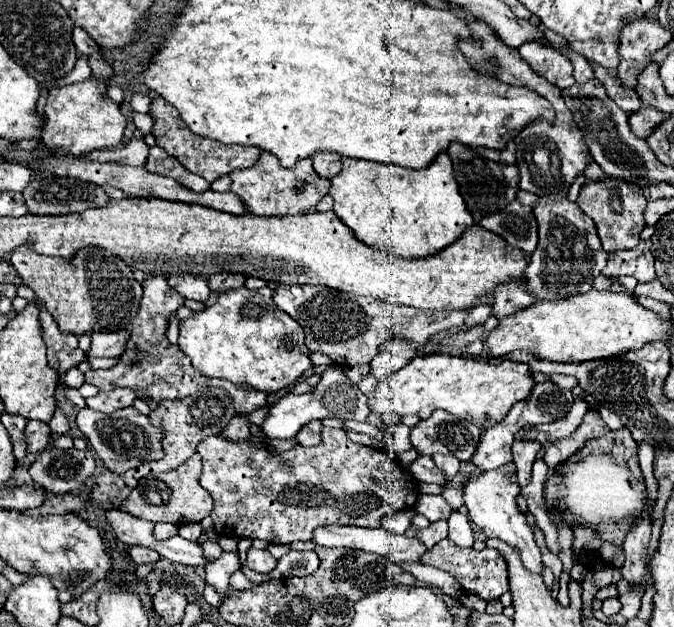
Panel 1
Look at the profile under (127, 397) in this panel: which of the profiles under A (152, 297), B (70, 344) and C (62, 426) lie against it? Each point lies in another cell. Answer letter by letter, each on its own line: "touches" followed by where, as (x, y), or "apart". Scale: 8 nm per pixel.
A: touches (121, 386)
B: apart
C: apart

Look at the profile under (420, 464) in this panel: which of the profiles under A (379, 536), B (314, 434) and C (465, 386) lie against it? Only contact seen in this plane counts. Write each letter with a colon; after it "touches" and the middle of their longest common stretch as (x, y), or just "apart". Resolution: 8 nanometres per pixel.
A: apart
B: apart
C: apart

